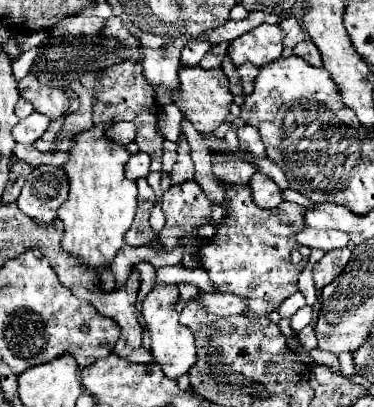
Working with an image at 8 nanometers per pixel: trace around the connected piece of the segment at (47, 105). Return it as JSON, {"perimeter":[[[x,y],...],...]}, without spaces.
{"perimeter":[[[32,70],[22,80],[18,80],[18,92],[36,108],[36,112],[46,114],[50,120],[64,116],[70,106],[70,98],[64,88],[50,88],[40,84]]]}

